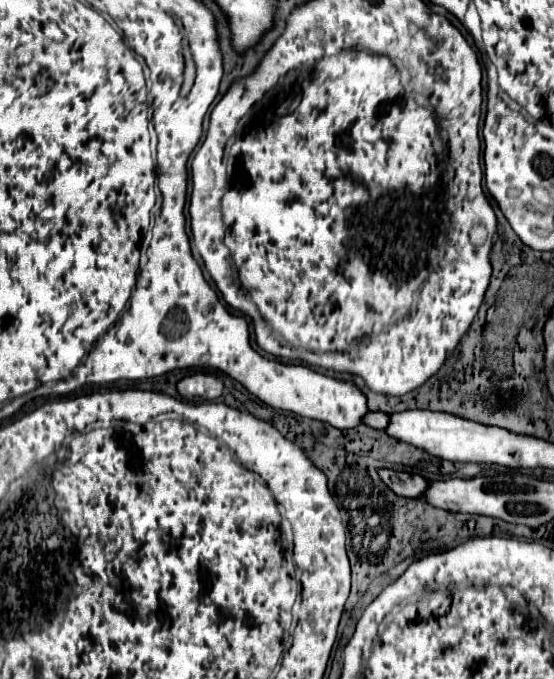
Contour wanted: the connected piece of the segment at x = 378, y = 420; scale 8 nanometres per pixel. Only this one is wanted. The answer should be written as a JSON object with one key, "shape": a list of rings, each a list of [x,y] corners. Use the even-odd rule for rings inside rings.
{"shape":[[[375,411],[375,413],[367,413],[363,421],[365,421],[367,425],[375,427],[375,429],[387,429],[387,425],[389,425],[389,415],[387,415],[387,413],[381,413],[381,411]]]}

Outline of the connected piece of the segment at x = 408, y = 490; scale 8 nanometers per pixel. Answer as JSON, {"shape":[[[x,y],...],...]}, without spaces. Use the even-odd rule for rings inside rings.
{"shape":[[[381,469],[379,477],[381,477],[383,483],[387,483],[387,487],[391,487],[391,491],[395,491],[401,497],[421,499],[425,495],[425,491],[429,489],[429,481],[421,475],[415,475],[415,473],[401,473],[401,471],[391,471],[391,469]]]}

